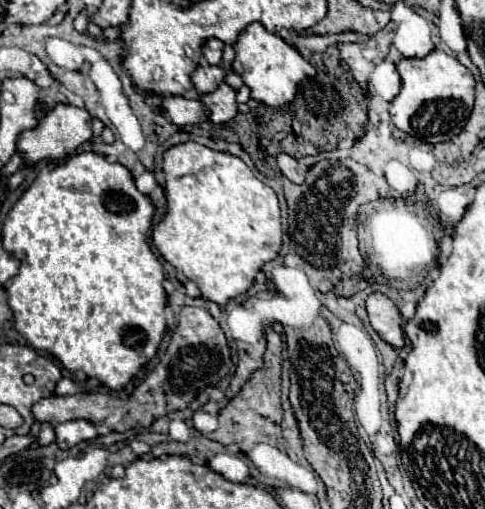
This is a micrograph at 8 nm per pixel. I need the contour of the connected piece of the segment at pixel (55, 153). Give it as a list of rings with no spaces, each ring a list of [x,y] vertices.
[[[56,105],[54,111],[50,111],[36,129],[24,131],[18,141],[18,151],[24,153],[24,161],[34,165],[40,159],[58,159],[68,153],[74,153],[76,147],[92,139],[92,123],[90,113],[86,109],[78,109],[74,105]]]

